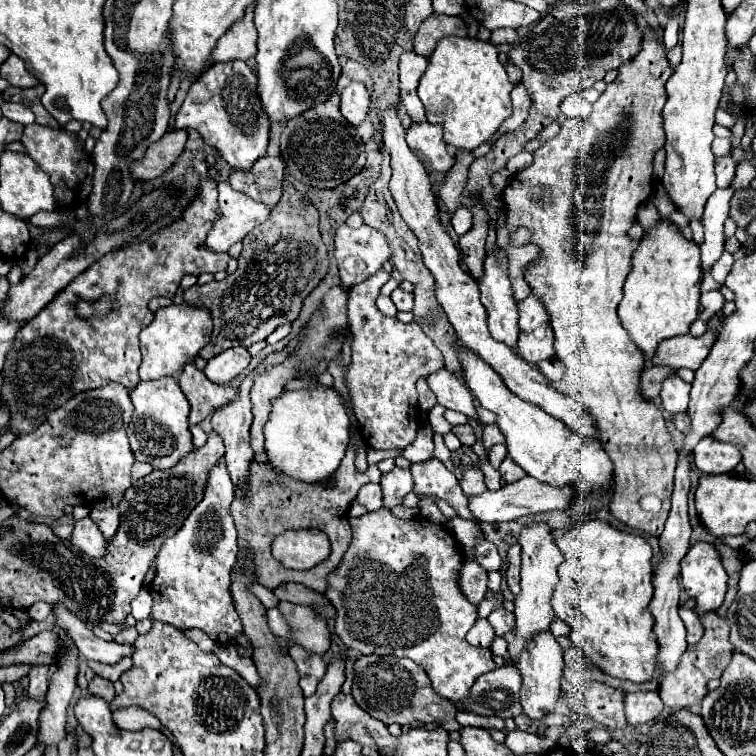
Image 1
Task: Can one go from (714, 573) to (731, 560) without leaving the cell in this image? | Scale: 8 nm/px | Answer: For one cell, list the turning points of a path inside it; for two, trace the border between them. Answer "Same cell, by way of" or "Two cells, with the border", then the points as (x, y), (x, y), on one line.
Two cells, with the border (713, 543), (716, 550), (720, 553), (723, 567), (729, 576), (724, 602), (716, 611)

